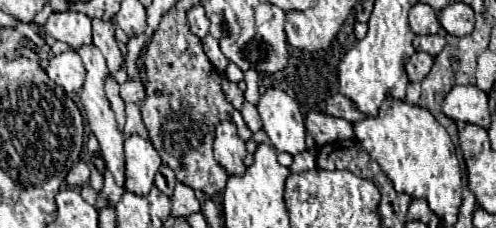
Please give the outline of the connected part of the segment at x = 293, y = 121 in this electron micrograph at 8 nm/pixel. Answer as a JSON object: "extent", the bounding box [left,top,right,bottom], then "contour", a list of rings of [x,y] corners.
{"extent":[257,88,305,154],"contour":[[[267,88],[257,102],[271,144],[277,152],[299,154],[305,150],[305,124],[299,104],[279,88]]]}

